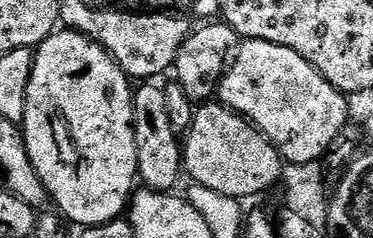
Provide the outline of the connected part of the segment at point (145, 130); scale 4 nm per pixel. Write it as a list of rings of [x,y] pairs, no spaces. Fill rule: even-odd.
[[[143,83],[133,93],[133,123],[135,124],[135,142],[137,143],[138,180],[146,188],[159,193],[172,192],[179,181],[179,173],[184,172],[183,151],[180,134],[173,131],[169,123],[169,106],[165,103],[165,92],[155,83]]]

